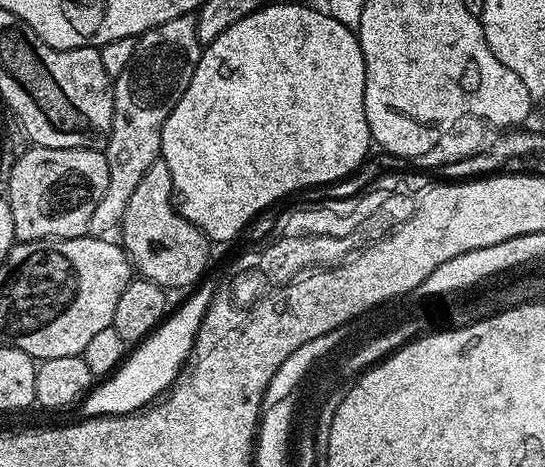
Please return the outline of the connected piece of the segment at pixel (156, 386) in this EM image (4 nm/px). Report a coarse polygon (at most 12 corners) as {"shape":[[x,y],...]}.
{"shape":[[204,279],[86,394],[84,417],[136,413],[168,391],[216,294]]}

